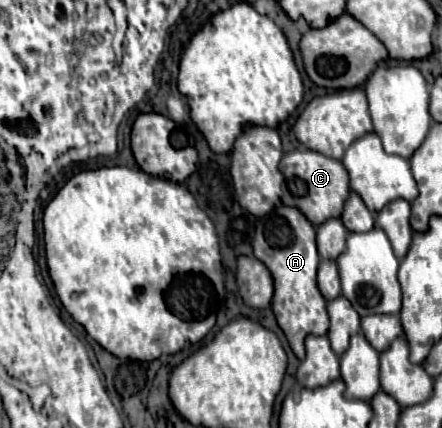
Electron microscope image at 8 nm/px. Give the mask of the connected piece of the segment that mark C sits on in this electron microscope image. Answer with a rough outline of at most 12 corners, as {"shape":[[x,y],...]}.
{"shape":[[314,150],[280,160],[282,202],[314,226],[340,218],[350,192],[340,160]]}

